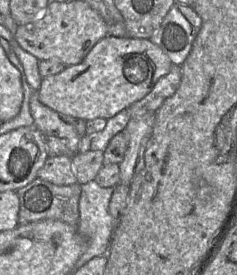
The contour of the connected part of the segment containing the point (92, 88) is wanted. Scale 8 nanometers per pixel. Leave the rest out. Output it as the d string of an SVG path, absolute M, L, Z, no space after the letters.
M106 36L80 63L42 78L37 95L42 104L59 114L86 121L109 119L147 95L172 65L164 51L150 39Z

